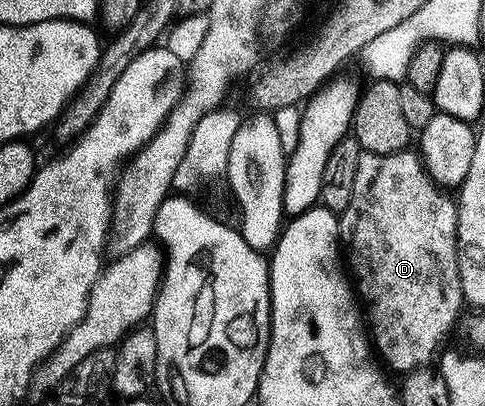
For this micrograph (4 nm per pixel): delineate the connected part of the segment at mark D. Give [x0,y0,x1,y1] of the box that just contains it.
[339,150,467,373]

